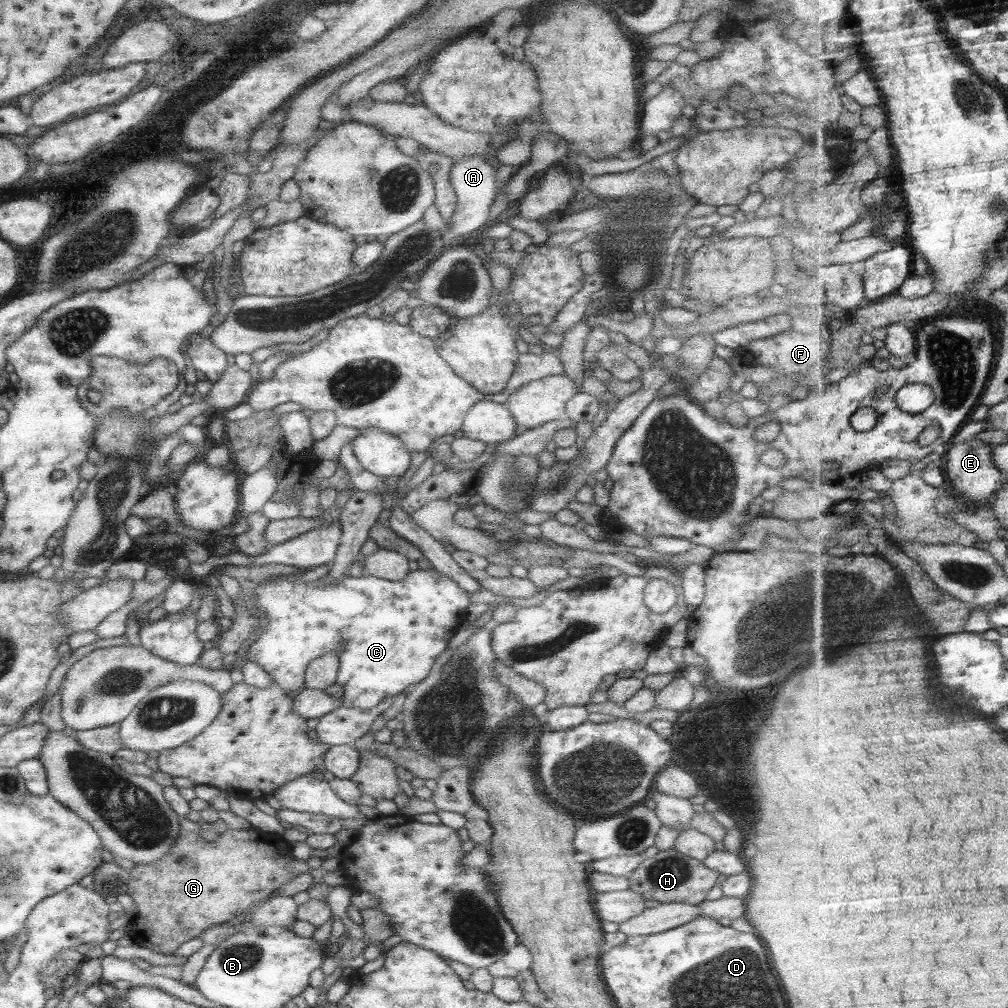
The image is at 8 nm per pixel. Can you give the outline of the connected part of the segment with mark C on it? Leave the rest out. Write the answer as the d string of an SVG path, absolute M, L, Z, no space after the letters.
M417 569L409 571L402 579L396 579L395 581L362 574L360 577L350 577L345 575L343 578L338 578L336 581L329 581L328 583L321 578L314 582L306 583L300 576L295 576L293 578L289 578L289 576L273 577L271 580L266 579L262 582L263 586L258 586L253 591L252 602L253 607L261 614L261 616L267 618L267 622L265 623L266 627L264 627L263 632L255 638L255 643L249 646L245 660L257 664L269 678L273 679L275 684L278 684L288 693L292 690L301 690L301 688L304 688L303 673L305 667L307 667L307 664L311 662L311 660L318 658L323 654L337 652L338 670L335 683L341 687L343 692L341 698L342 705L358 708L359 710L369 710L370 708L377 706L383 698L389 698L389 696L399 694L399 692L405 690L407 686L417 684L418 681L423 680L427 674L430 674L430 671L435 666L435 659L446 649L450 638L455 635L460 628L460 624L466 616L466 608L470 604L467 592L463 592L463 590L459 589L457 584L450 578L447 578L446 575L439 574L437 570L433 569Z

